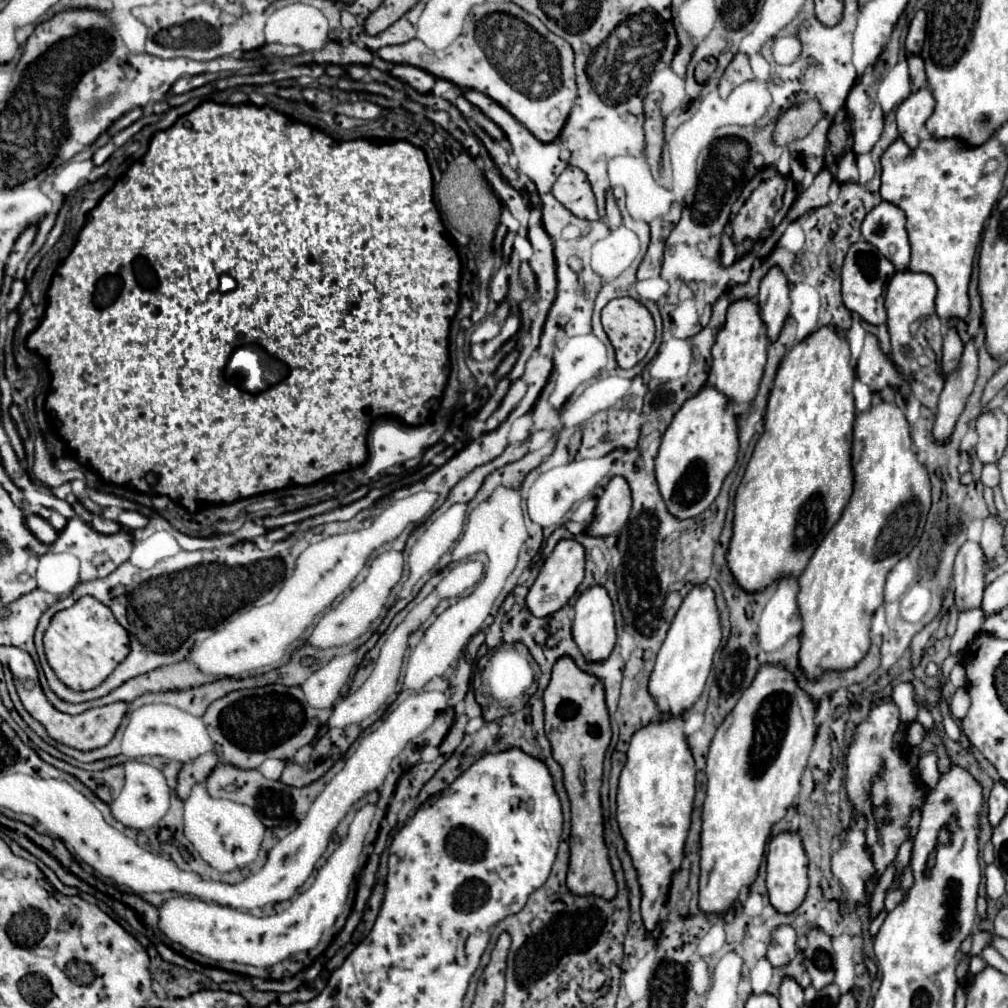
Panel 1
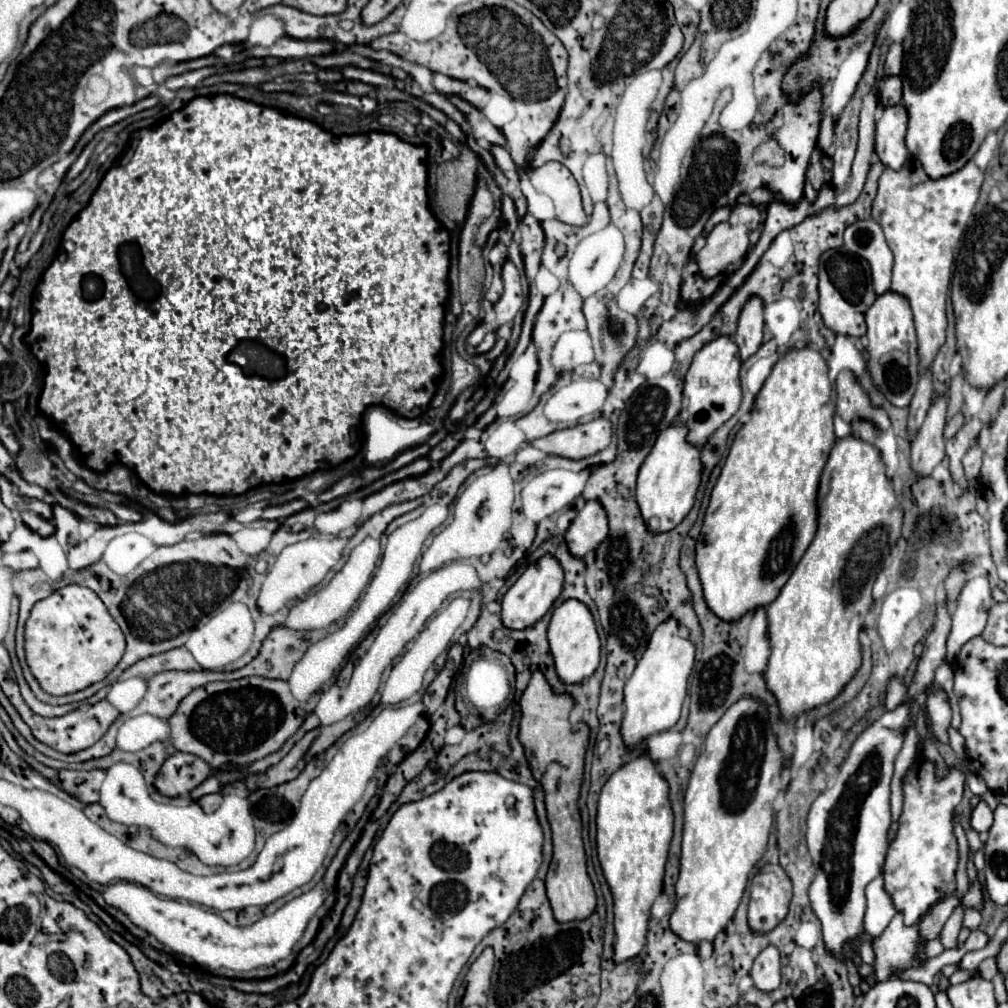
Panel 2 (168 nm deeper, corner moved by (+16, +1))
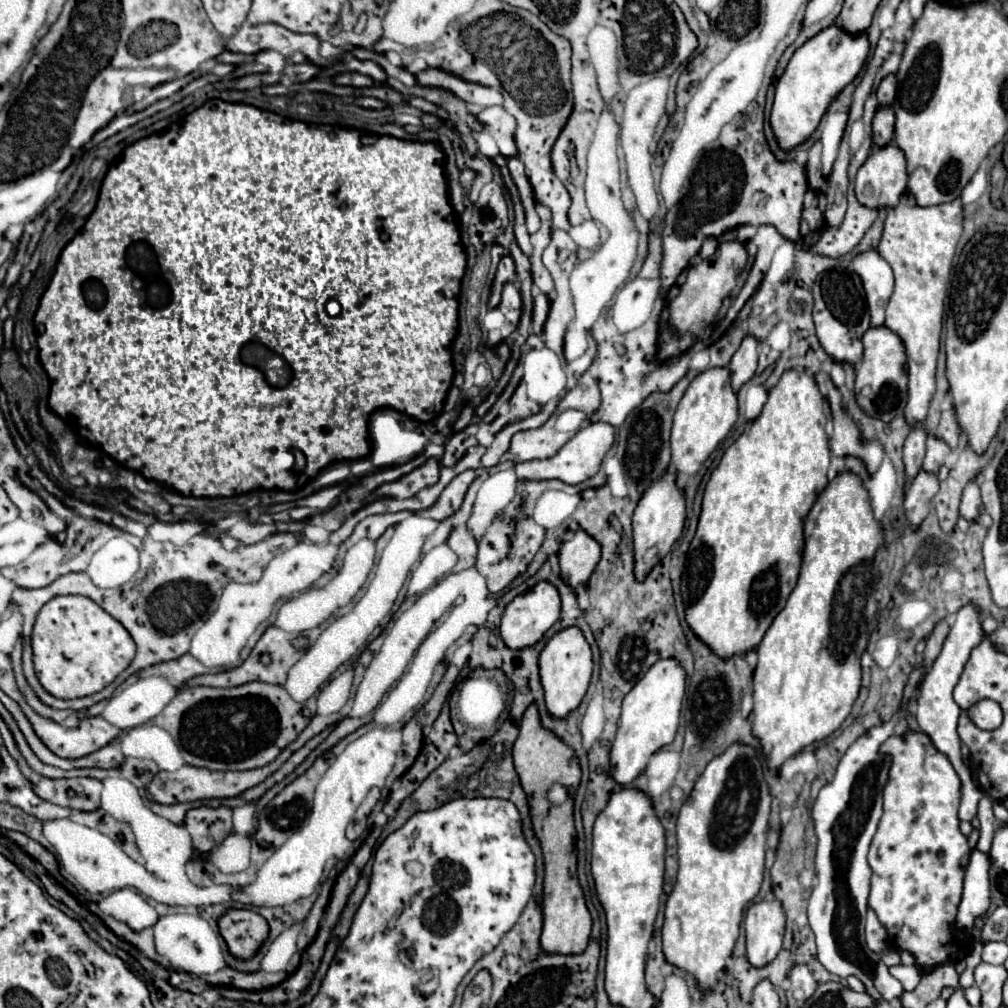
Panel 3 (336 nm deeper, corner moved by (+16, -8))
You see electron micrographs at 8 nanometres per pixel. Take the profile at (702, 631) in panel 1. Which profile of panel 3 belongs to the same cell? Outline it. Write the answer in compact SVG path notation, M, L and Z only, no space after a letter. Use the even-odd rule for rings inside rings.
M658 660L626 694L616 740L610 750L610 776L620 786L632 784L646 770L650 756L674 740L684 698L684 680L686 674L676 660Z

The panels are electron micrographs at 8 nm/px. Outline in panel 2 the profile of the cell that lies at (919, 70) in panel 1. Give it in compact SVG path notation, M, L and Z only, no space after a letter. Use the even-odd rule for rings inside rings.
M888 75L886 83L880 91L880 103L884 107L888 107L888 105L896 105L900 101L902 101L902 81L898 75Z

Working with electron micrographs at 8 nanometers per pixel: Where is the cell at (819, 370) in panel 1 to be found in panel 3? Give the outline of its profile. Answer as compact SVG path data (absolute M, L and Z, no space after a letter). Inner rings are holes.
M786 370L778 384L768 392L768 402L762 414L730 448L726 448L718 468L712 472L704 488L698 530L686 554L686 572L682 572L680 592L690 630L718 658L728 660L754 650L796 586L800 550L804 548L804 518L816 502L816 496L828 484L826 472L830 464L830 448L824 432L826 418L822 414L822 402L824 398L812 376Z

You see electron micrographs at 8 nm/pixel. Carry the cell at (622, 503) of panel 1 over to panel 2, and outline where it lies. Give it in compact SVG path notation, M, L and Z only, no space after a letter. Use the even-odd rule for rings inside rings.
M586 501L566 531L566 543L574 557L584 557L608 535L608 515L600 501Z

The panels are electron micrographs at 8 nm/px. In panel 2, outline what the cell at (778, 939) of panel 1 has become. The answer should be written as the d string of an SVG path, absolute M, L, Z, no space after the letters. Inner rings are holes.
M768 945L756 957L750 975L758 989L774 991L780 985L780 951L774 945Z

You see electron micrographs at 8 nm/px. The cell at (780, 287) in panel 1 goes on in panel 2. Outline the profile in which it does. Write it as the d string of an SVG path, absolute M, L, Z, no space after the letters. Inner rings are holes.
M752 295L742 307L738 329L734 333L734 341L740 347L742 361L754 355L762 345L762 329L764 329L764 303L760 297Z

